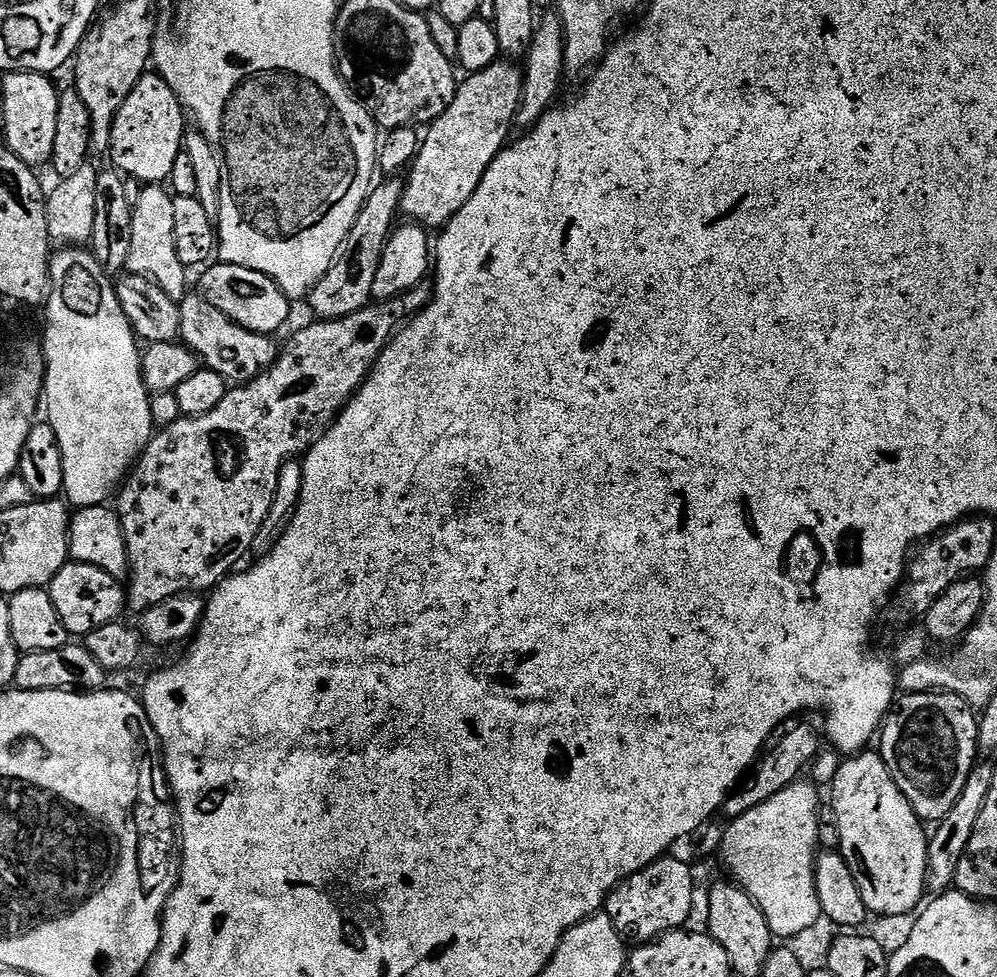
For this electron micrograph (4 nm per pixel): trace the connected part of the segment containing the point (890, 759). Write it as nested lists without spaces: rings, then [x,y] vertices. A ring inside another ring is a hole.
[[[909,692],[901,695],[892,705],[892,711],[884,718],[878,733],[878,751],[886,762],[898,790],[910,802],[921,821],[939,822],[946,814],[950,814],[950,806],[958,802],[958,794],[962,794],[962,786],[966,786],[966,778],[978,763],[978,741],[980,726],[973,705],[967,704],[953,692]]]

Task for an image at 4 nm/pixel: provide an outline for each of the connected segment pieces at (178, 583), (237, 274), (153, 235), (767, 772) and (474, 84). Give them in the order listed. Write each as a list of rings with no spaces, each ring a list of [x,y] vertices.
[[[425,282],[414,286],[409,292],[402,296],[395,296],[389,300],[376,300],[369,303],[367,308],[358,310],[346,318],[337,320],[316,320],[308,324],[305,328],[300,328],[285,344],[279,349],[277,358],[271,366],[262,374],[258,374],[248,383],[239,386],[229,387],[228,393],[210,410],[201,416],[186,416],[175,420],[167,428],[161,428],[152,437],[152,441],[144,448],[140,459],[136,461],[131,469],[130,475],[123,484],[120,485],[118,495],[114,500],[114,511],[120,518],[120,526],[124,535],[124,542],[128,547],[128,574],[126,577],[126,604],[129,609],[143,610],[153,608],[158,602],[166,602],[166,598],[183,596],[185,594],[207,593],[216,587],[225,576],[229,575],[237,567],[236,564],[243,558],[247,552],[253,551],[252,543],[270,510],[270,502],[274,502],[274,490],[278,490],[278,474],[287,460],[299,457],[314,446],[318,439],[327,428],[332,425],[333,420],[339,416],[340,411],[348,404],[348,399],[364,385],[368,379],[369,372],[372,371],[372,365],[382,354],[382,350],[388,345],[394,333],[409,318],[421,312],[432,300],[431,283]]]
[[[223,262],[209,263],[200,274],[199,295],[204,296],[206,302],[210,302],[210,306],[218,306],[218,310],[222,310],[222,314],[226,314],[226,318],[230,318],[238,326],[254,332],[258,326],[264,326],[260,324],[287,322],[290,301],[284,295],[284,291],[266,274],[250,270],[246,266],[234,266]]]
[[[144,186],[139,190],[140,197],[135,197],[132,205],[132,225],[130,226],[130,254],[128,255],[127,271],[138,274],[139,276],[148,276],[166,294],[174,301],[181,301],[186,295],[184,287],[188,284],[189,273],[184,264],[178,262],[178,250],[174,250],[174,202],[172,196],[167,191],[163,192],[160,186]]]
[[[800,724],[797,728],[790,729],[776,745],[773,743],[737,780],[735,788],[724,800],[723,815],[728,815],[729,821],[737,820],[742,814],[746,814],[746,810],[750,810],[754,806],[762,806],[762,802],[766,802],[766,798],[774,798],[774,794],[778,794],[778,790],[801,779],[803,772],[800,771],[815,758],[818,742],[822,740],[821,733],[817,729],[816,732],[808,724]]]
[[[497,62],[486,66],[486,70],[465,75],[459,81],[454,94],[454,102],[446,106],[446,110],[437,120],[427,125],[420,142],[420,151],[417,152],[415,160],[407,169],[404,193],[400,202],[399,211],[408,215],[405,217],[409,221],[428,230],[443,228],[450,222],[450,218],[454,218],[454,214],[458,214],[458,210],[462,210],[462,206],[466,206],[466,202],[470,202],[490,162],[494,162],[497,154],[509,143],[510,135],[508,136],[507,124],[512,124],[516,119],[516,112],[519,110],[523,94],[524,78],[523,71],[517,65],[515,68],[512,64],[515,63]]]

